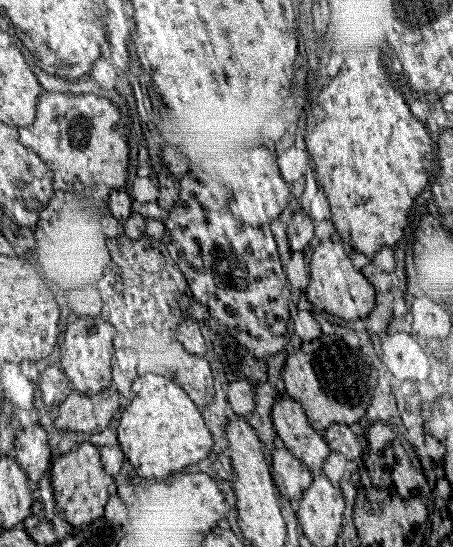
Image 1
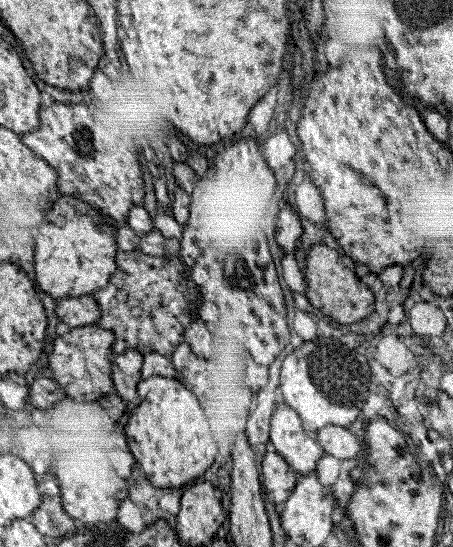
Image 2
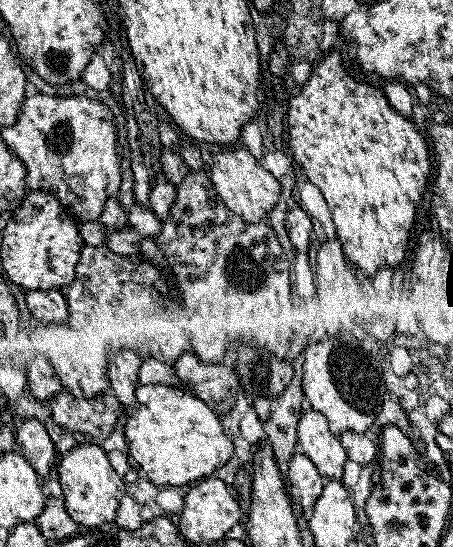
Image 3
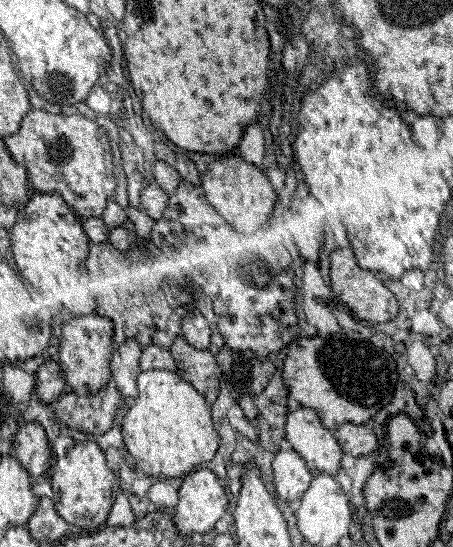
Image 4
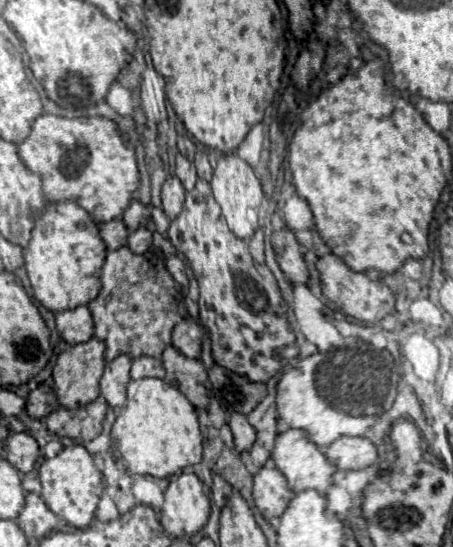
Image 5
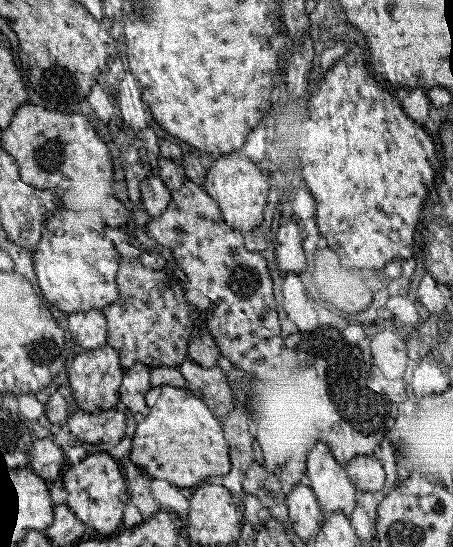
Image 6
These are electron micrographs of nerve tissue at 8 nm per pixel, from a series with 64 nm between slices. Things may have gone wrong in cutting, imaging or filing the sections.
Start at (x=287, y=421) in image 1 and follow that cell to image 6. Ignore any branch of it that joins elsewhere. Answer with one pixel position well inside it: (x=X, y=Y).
(x=334, y=492)

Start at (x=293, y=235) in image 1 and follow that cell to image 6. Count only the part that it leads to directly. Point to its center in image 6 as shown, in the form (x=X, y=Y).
(x=290, y=260)

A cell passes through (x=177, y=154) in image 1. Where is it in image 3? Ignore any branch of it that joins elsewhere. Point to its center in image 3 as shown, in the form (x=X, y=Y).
(x=174, y=166)

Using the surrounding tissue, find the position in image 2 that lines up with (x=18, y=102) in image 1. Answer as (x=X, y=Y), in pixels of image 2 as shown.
(x=21, y=108)

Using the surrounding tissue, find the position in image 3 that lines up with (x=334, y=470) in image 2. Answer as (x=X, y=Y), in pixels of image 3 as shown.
(x=354, y=471)

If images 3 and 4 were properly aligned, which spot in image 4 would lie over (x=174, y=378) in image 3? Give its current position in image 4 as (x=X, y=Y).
(x=170, y=362)

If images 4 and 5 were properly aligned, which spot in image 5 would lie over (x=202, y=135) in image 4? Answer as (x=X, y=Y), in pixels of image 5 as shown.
(x=215, y=126)

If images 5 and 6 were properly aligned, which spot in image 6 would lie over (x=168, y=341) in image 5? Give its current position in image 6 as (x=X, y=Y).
(x=186, y=352)

